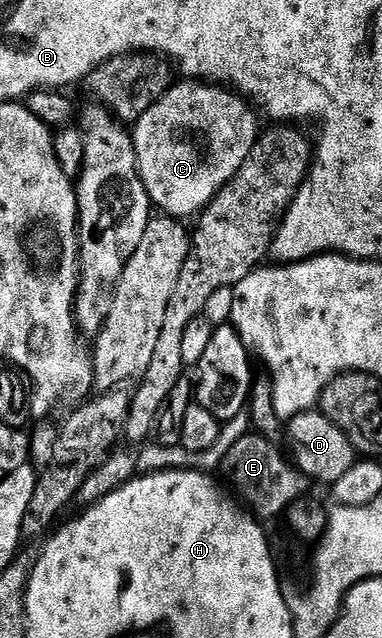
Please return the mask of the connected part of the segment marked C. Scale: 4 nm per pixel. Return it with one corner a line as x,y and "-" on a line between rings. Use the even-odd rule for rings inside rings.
200,82
173,83
168,93
150,106
131,129
136,151
136,171
148,191
148,199
163,215
173,218
195,217
204,211
229,182
238,174
242,162
258,139
255,111
240,112
245,101
224,86
205,86

